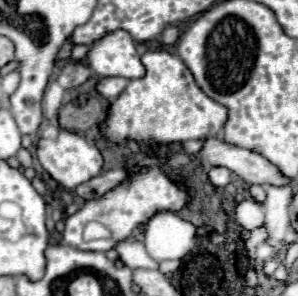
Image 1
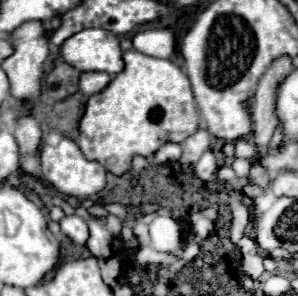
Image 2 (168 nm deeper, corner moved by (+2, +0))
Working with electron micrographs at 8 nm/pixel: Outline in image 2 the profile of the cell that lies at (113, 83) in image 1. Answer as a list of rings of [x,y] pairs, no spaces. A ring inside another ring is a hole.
[[[84,72],[80,76],[80,90],[86,96],[92,96],[96,92],[102,92],[110,84],[110,80],[112,80],[112,76],[106,72]]]

